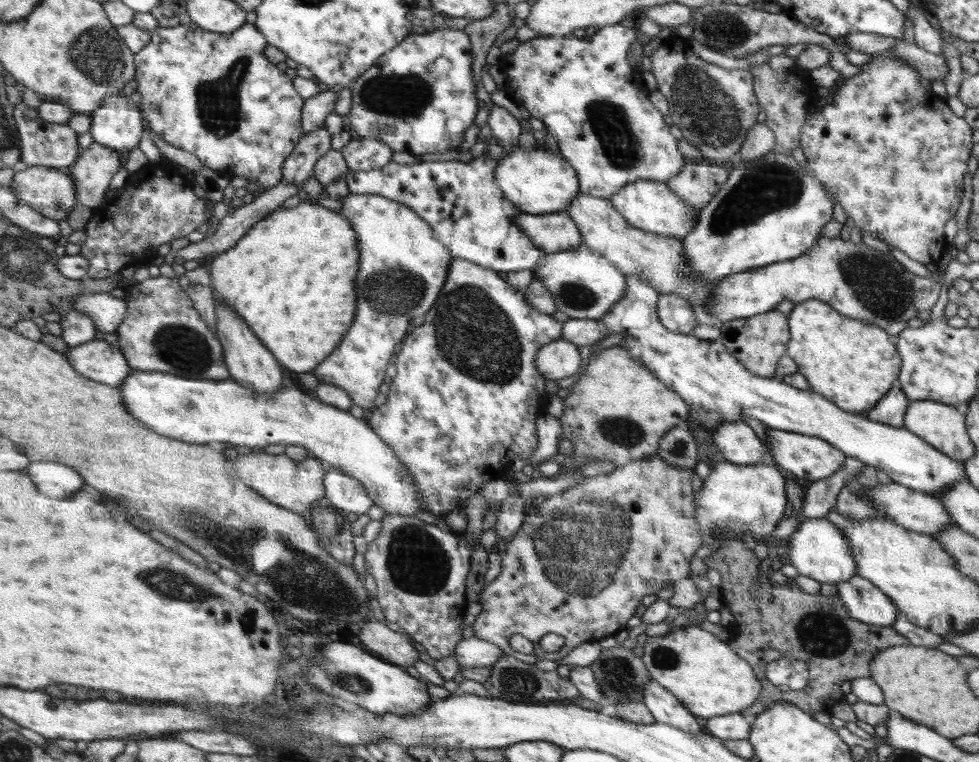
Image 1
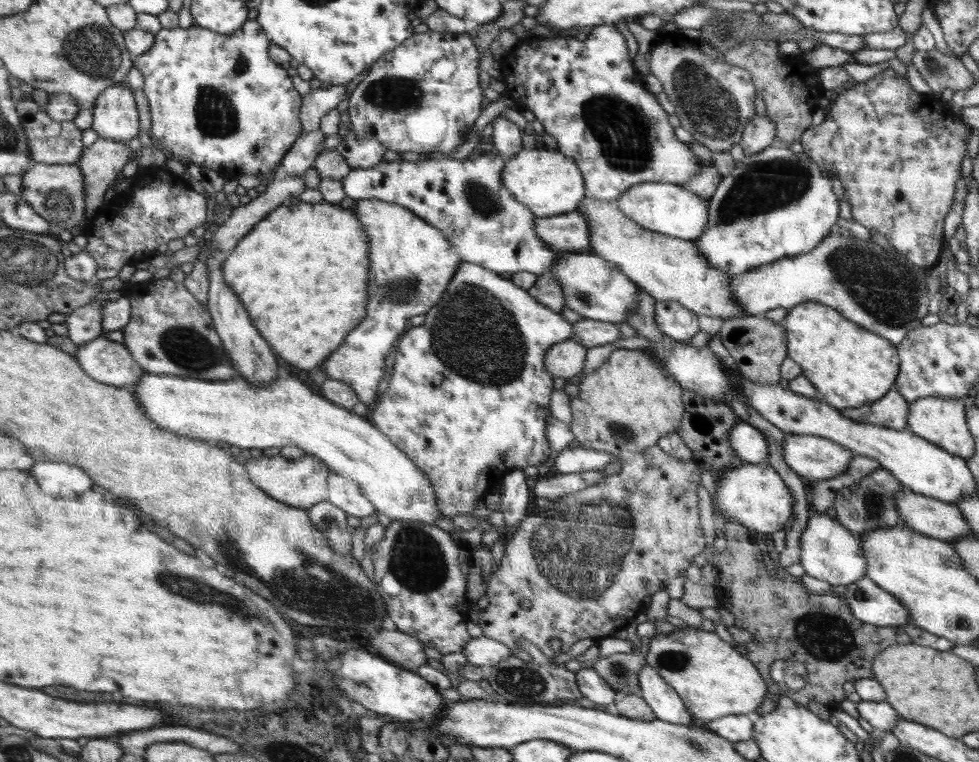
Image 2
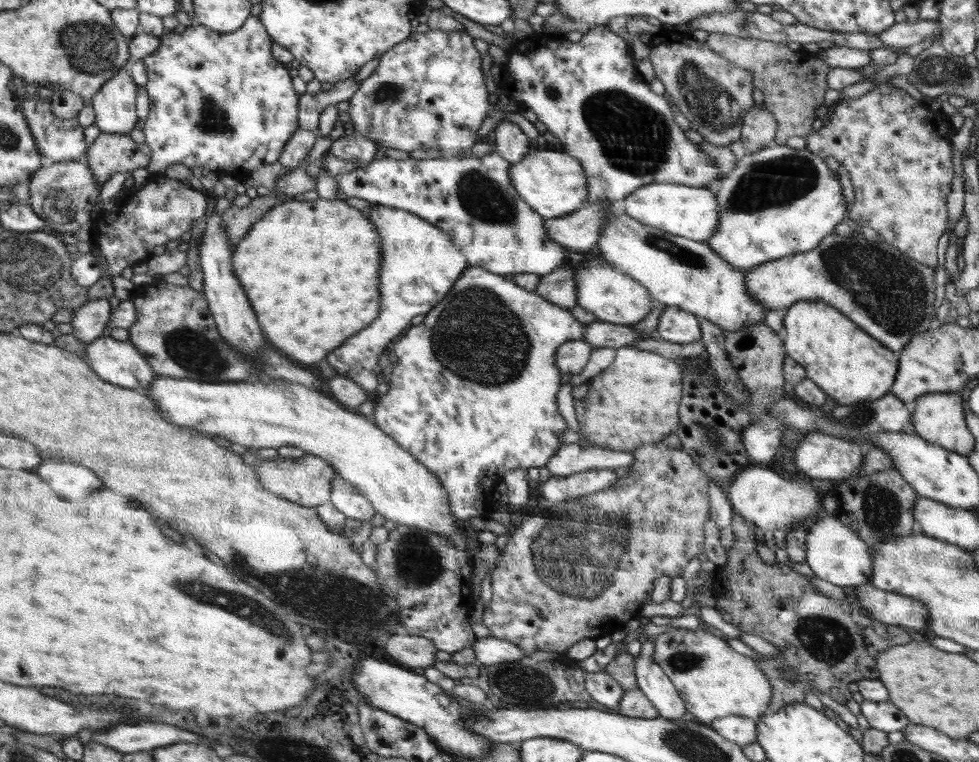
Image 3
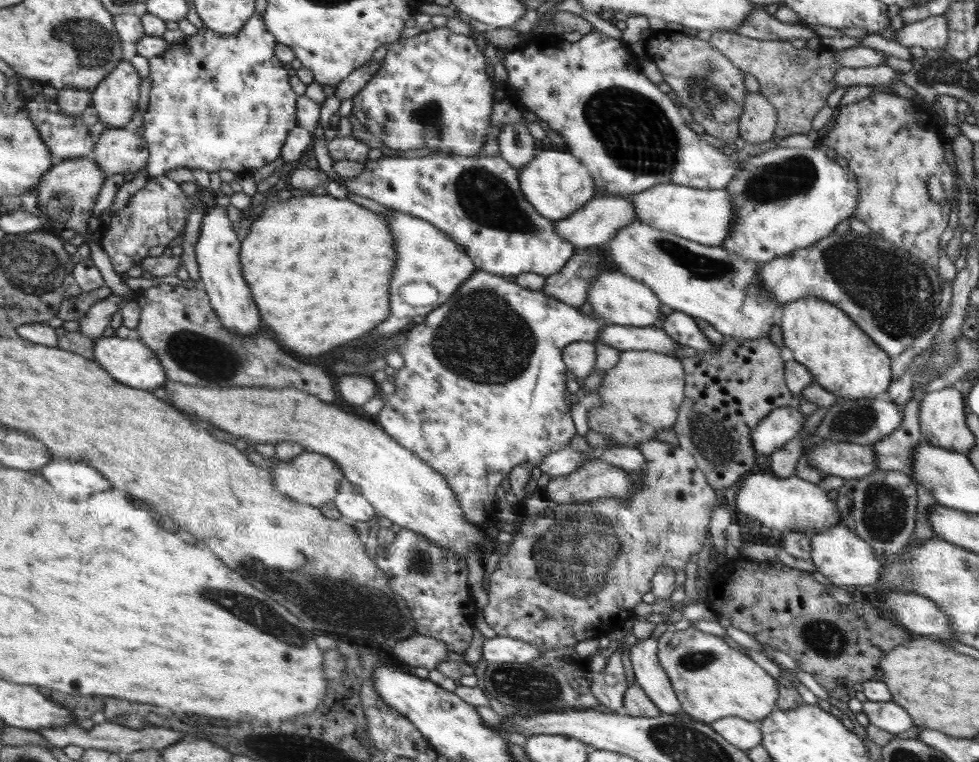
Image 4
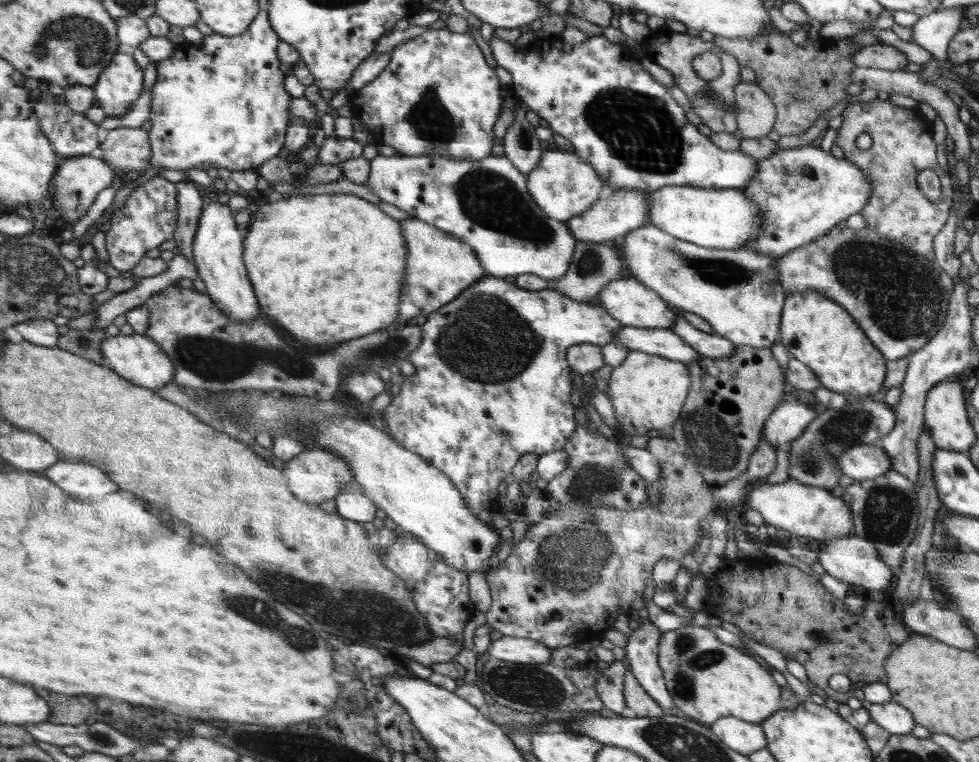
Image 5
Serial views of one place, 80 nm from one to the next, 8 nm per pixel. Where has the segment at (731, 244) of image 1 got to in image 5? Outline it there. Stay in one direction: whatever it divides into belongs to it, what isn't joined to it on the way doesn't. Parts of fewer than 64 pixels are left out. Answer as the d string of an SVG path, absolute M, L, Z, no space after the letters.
M812 144L780 149L759 160L756 174L739 190L759 206L765 220L761 233L745 248L766 256L786 255L812 243L840 220L862 211L872 198L871 180L858 164L845 158L838 160Z

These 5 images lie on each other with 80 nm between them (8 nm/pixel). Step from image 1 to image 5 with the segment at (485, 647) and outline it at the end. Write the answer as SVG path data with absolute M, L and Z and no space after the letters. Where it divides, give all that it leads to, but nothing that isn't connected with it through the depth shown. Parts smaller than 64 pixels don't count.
M502 636L490 643L488 656L510 662L543 663L551 660L552 648L546 644L514 636Z

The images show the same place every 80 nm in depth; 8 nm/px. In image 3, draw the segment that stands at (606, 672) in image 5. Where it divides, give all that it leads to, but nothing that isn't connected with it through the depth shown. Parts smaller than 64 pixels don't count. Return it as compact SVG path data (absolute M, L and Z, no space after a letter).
M584 671L584 688L596 702L611 709L616 708L622 700L623 688L610 677L602 672Z

